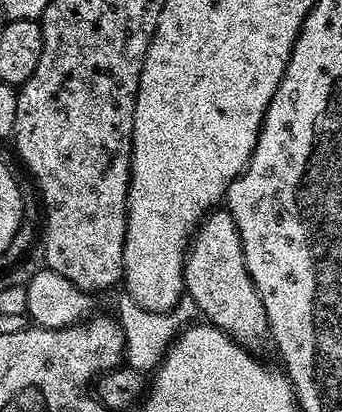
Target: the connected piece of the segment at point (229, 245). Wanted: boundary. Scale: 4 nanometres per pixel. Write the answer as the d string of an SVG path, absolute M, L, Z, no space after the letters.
M217 208L200 222L184 259L184 287L207 324L218 327L249 351L262 344L264 337L266 341L269 336L266 307L248 274L242 239L227 208Z

